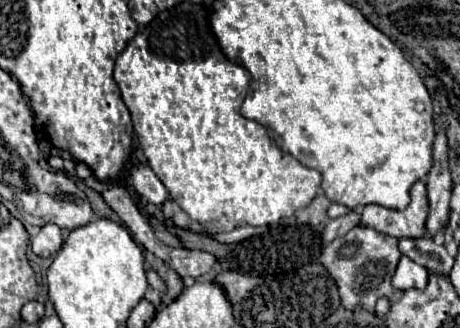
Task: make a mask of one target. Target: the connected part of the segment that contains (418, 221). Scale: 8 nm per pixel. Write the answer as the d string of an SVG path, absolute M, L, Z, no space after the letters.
M419 180L411 188L411 204L405 210L391 210L377 204L365 206L361 224L381 234L395 238L421 238L425 234L427 220L427 196L425 184Z

